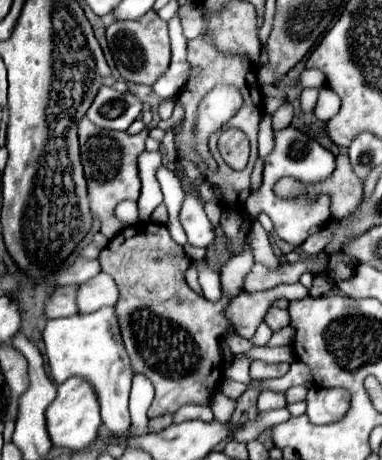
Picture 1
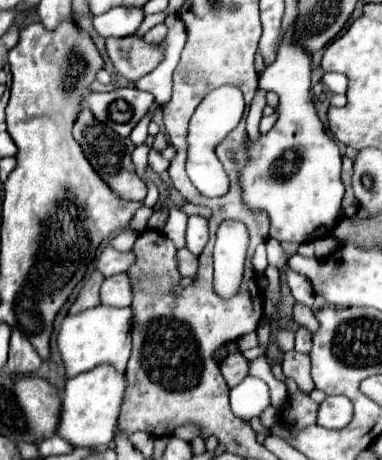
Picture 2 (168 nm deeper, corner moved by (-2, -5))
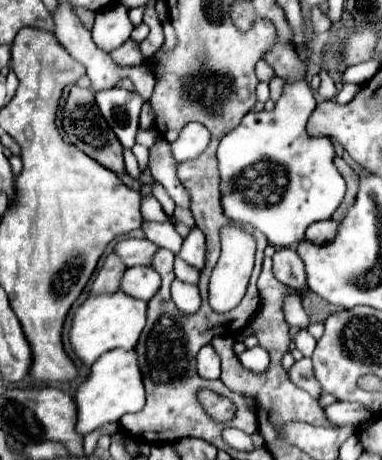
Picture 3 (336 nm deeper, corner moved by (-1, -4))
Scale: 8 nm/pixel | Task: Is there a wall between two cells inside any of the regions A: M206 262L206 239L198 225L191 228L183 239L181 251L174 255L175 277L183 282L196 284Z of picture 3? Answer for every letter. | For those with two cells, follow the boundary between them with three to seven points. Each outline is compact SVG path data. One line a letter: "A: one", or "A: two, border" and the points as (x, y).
A: two, border (178, 254), (184, 261), (200, 270)

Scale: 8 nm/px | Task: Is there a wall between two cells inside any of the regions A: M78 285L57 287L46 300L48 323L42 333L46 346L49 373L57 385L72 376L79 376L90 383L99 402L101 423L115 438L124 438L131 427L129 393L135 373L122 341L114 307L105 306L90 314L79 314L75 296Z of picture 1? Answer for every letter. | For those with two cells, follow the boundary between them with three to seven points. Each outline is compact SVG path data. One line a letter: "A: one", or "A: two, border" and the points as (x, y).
A: two, border (77, 313), (63, 317), (49, 319)

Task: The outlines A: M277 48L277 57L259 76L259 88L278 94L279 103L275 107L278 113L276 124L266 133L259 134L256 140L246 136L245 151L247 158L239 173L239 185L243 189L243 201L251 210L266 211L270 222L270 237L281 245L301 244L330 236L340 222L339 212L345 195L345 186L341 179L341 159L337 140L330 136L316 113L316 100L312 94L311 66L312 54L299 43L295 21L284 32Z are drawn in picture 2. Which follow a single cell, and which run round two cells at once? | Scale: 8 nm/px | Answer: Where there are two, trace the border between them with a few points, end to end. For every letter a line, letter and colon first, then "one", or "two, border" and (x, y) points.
A: one

